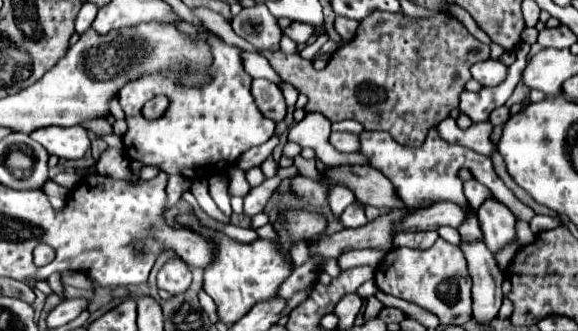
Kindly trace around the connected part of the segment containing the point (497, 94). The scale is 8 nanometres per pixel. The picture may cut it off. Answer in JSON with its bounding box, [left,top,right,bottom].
[459,42,529,122]

